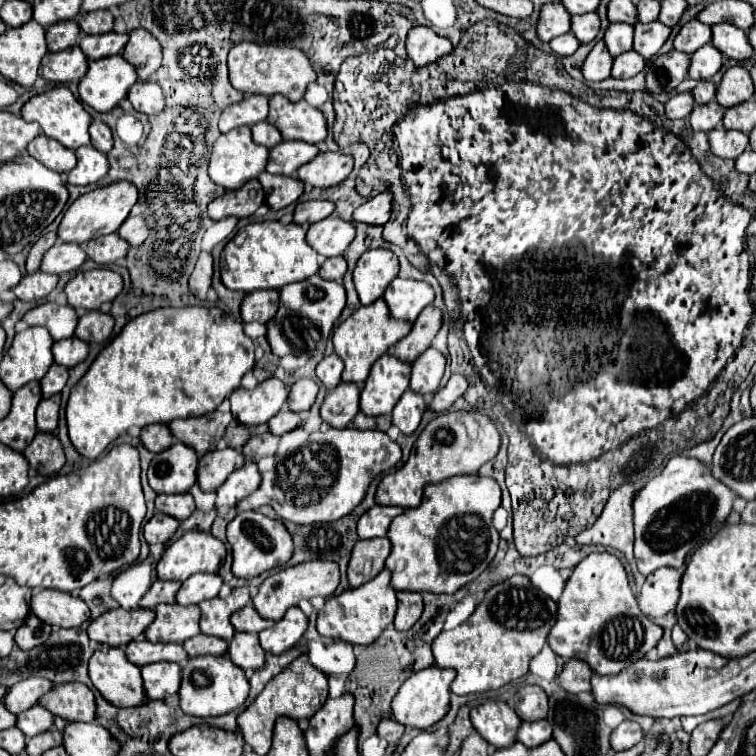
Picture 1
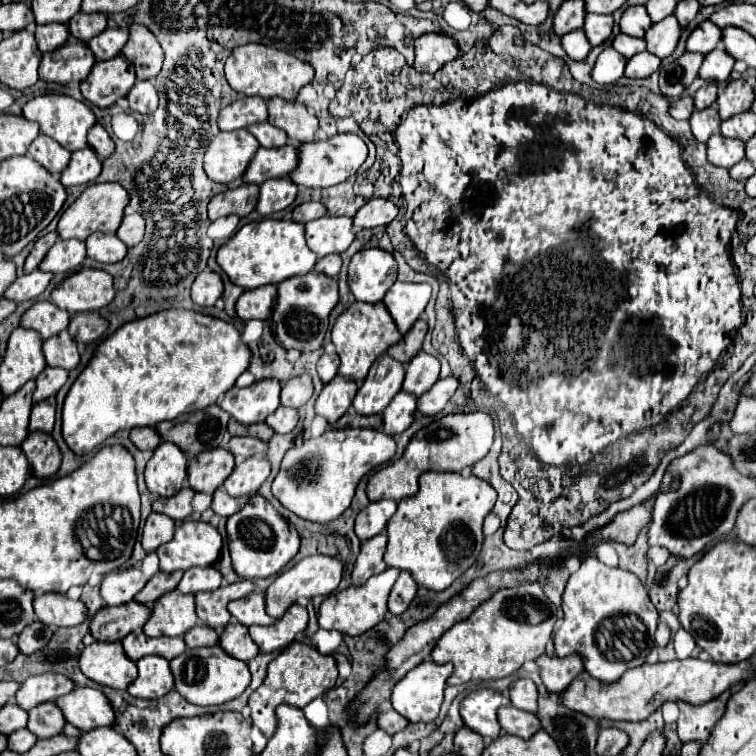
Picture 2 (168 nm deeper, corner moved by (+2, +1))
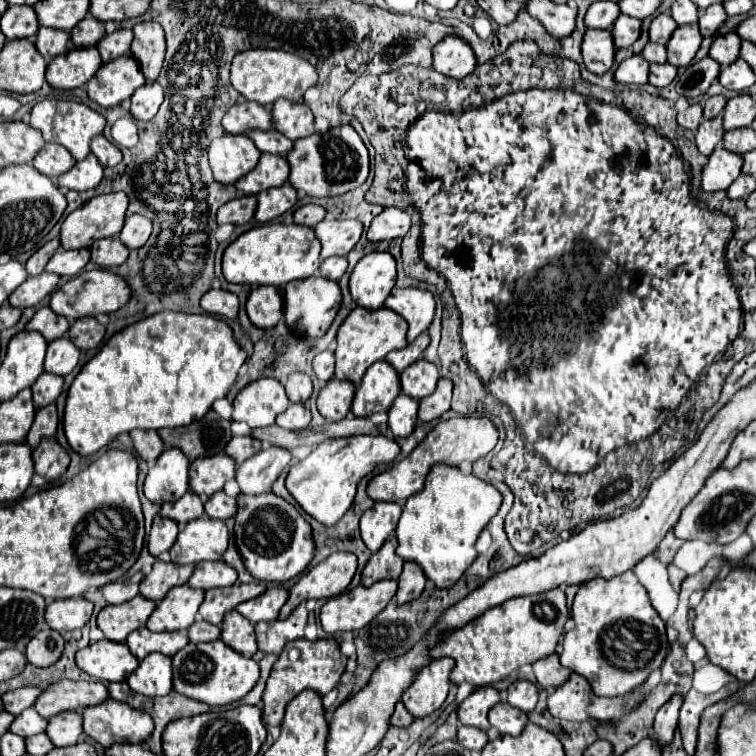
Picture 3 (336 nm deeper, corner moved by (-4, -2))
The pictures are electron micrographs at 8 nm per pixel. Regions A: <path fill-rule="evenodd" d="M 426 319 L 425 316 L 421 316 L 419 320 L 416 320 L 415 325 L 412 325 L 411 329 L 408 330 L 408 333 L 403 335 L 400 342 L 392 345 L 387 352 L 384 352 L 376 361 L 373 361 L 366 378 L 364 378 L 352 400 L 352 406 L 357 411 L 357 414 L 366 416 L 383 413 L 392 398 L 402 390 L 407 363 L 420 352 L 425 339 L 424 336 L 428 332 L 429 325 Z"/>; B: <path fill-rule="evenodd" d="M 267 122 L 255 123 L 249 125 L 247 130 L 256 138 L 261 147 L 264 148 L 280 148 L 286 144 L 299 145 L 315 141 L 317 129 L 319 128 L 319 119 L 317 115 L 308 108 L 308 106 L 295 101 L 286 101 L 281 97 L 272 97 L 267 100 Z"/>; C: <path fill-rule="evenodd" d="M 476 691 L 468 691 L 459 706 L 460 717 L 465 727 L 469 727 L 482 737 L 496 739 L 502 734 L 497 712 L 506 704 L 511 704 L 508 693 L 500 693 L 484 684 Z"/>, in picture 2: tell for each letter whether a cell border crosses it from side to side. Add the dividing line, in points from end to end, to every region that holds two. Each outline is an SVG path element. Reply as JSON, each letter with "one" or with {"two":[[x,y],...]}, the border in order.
{"A":{"two":[[387,352],[389,356],[398,360],[405,367]]},"B":{"two":[[267,122],[282,129],[290,142]]},"C":"one"}

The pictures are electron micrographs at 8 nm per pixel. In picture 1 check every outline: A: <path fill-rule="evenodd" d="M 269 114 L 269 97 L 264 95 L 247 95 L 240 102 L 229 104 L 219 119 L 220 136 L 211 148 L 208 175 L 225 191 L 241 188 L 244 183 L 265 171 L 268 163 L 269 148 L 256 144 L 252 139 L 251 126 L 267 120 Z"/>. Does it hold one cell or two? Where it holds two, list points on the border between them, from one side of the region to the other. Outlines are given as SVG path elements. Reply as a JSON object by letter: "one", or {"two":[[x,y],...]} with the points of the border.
{"A":{"two":[[250,127],[241,125],[221,133]]}}

